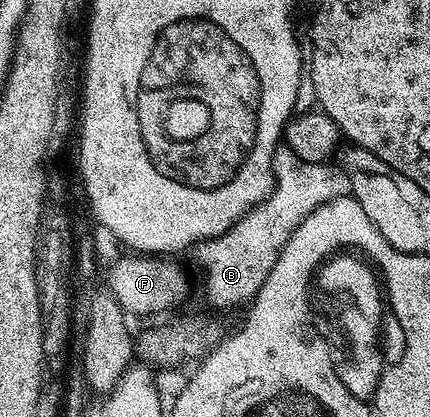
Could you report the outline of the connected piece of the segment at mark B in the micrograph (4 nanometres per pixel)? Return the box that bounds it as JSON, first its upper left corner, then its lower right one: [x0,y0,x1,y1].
[193,143,350,309]

